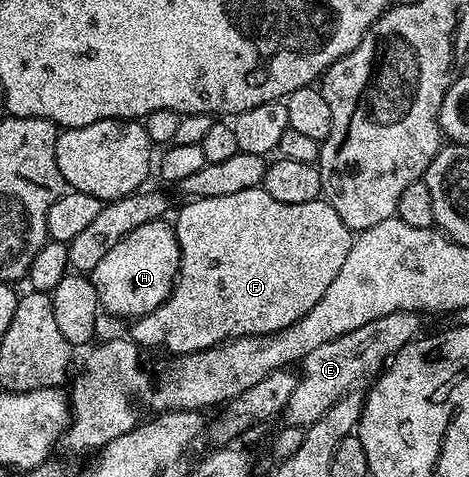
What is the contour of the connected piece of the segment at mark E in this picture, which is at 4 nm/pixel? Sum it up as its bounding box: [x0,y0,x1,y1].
[283,310,422,426]

